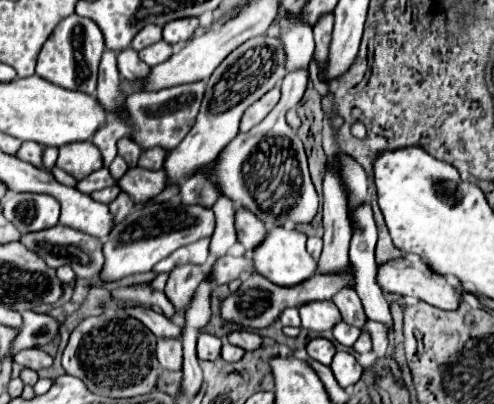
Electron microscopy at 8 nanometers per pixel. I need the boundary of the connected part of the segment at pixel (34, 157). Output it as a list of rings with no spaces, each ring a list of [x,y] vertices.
[[[24,142],[22,148],[20,148],[20,152],[16,156],[22,162],[28,162],[28,164],[32,164],[36,168],[44,168],[42,166],[42,146],[36,144],[36,142]]]

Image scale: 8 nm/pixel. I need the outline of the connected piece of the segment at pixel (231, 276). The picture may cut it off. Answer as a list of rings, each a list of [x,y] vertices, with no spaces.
[[[226,254],[226,256],[222,256],[220,260],[216,260],[212,264],[212,268],[210,268],[212,280],[216,280],[216,284],[228,284],[228,282],[240,278],[244,268],[248,268],[248,266],[250,266],[250,272],[254,272],[252,258],[248,258],[248,256],[234,258],[234,256]]]

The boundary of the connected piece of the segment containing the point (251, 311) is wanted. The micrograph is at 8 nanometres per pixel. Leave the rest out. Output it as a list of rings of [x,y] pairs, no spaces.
[[[252,274],[242,282],[238,292],[230,294],[222,302],[222,318],[226,322],[236,324],[242,330],[262,330],[272,326],[280,318],[282,310],[286,308],[300,308],[314,300],[330,300],[332,292],[336,292],[340,284],[344,284],[344,280],[332,280],[332,276],[316,274],[308,284],[300,284],[300,288],[276,288],[276,284],[272,284],[270,280],[264,280],[264,276]]]

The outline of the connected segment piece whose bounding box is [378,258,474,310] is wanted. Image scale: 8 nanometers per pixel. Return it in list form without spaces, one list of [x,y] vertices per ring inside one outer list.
[[[396,258],[396,260],[390,260],[388,264],[382,264],[378,268],[378,284],[382,286],[384,292],[396,292],[410,300],[424,300],[442,310],[458,310],[462,298],[466,294],[474,294],[460,286],[458,288],[450,286],[442,276],[436,276],[422,260],[414,260],[414,258]]]

